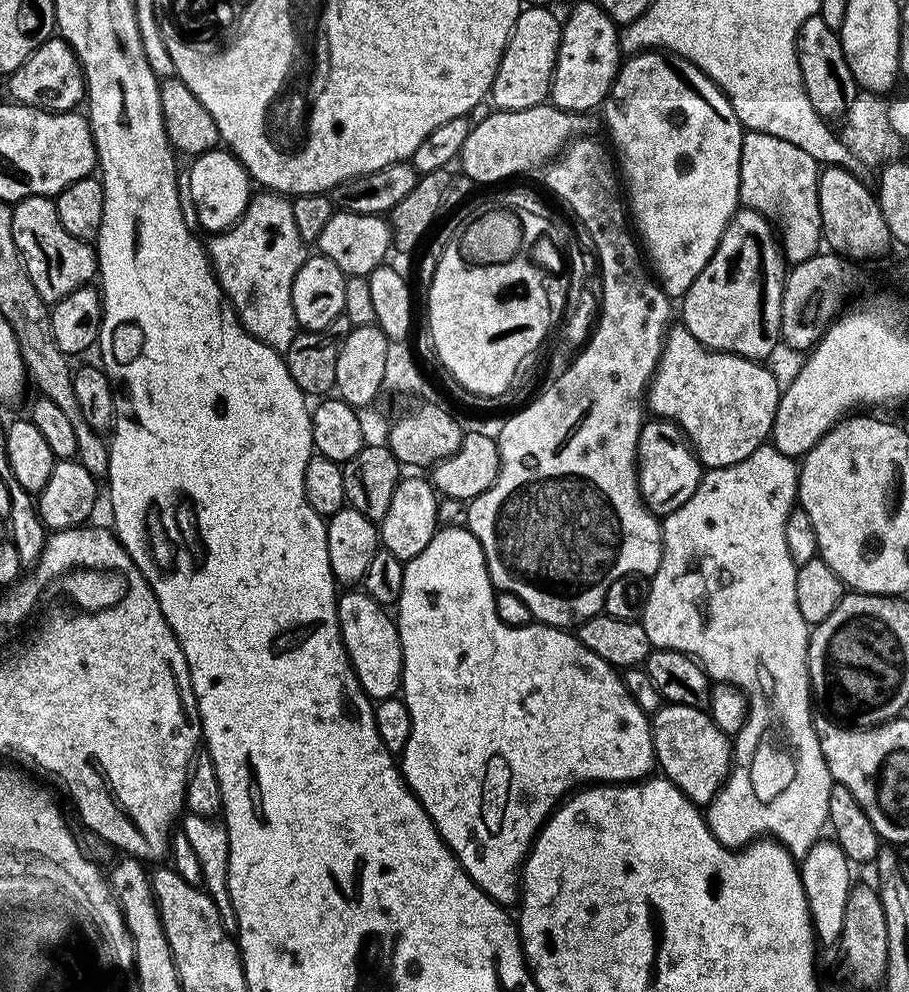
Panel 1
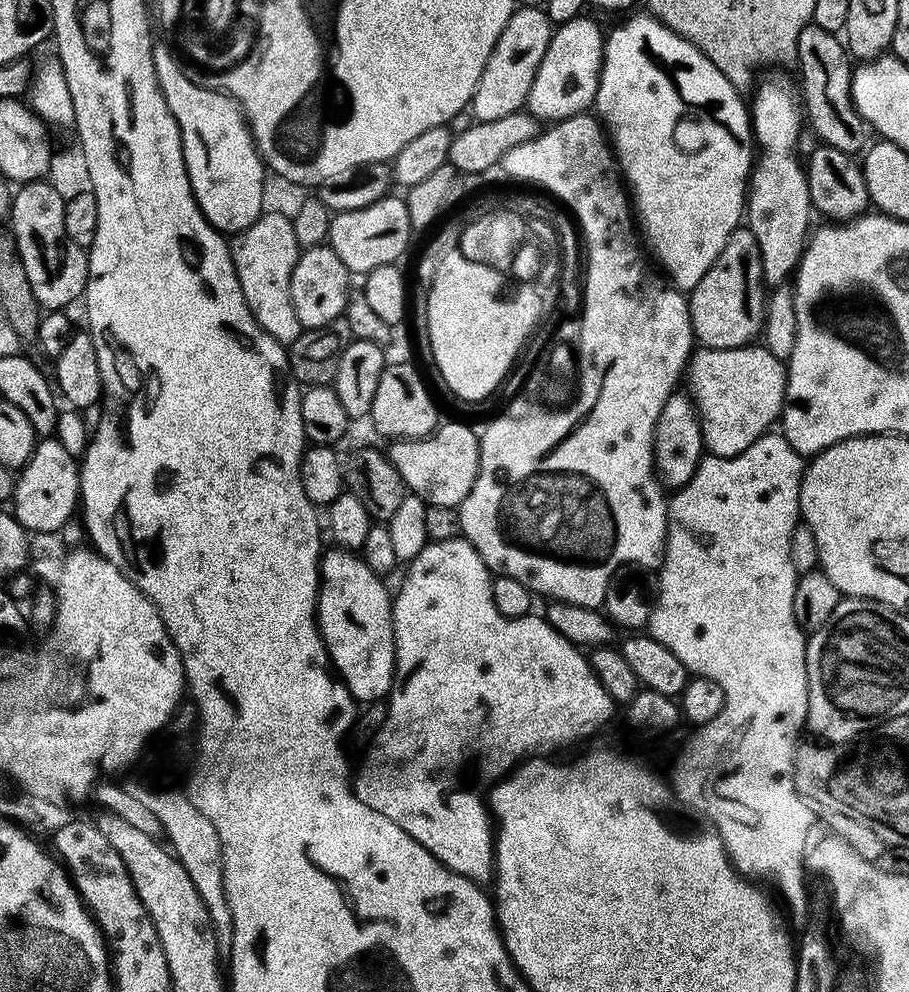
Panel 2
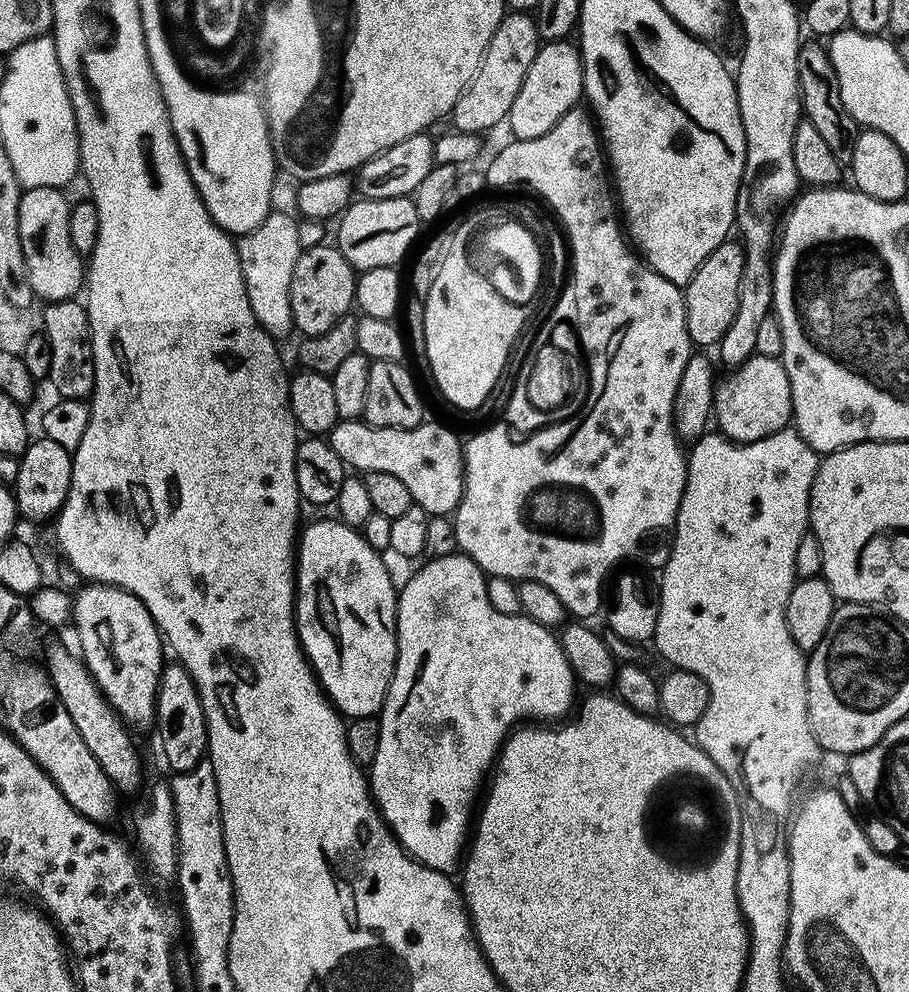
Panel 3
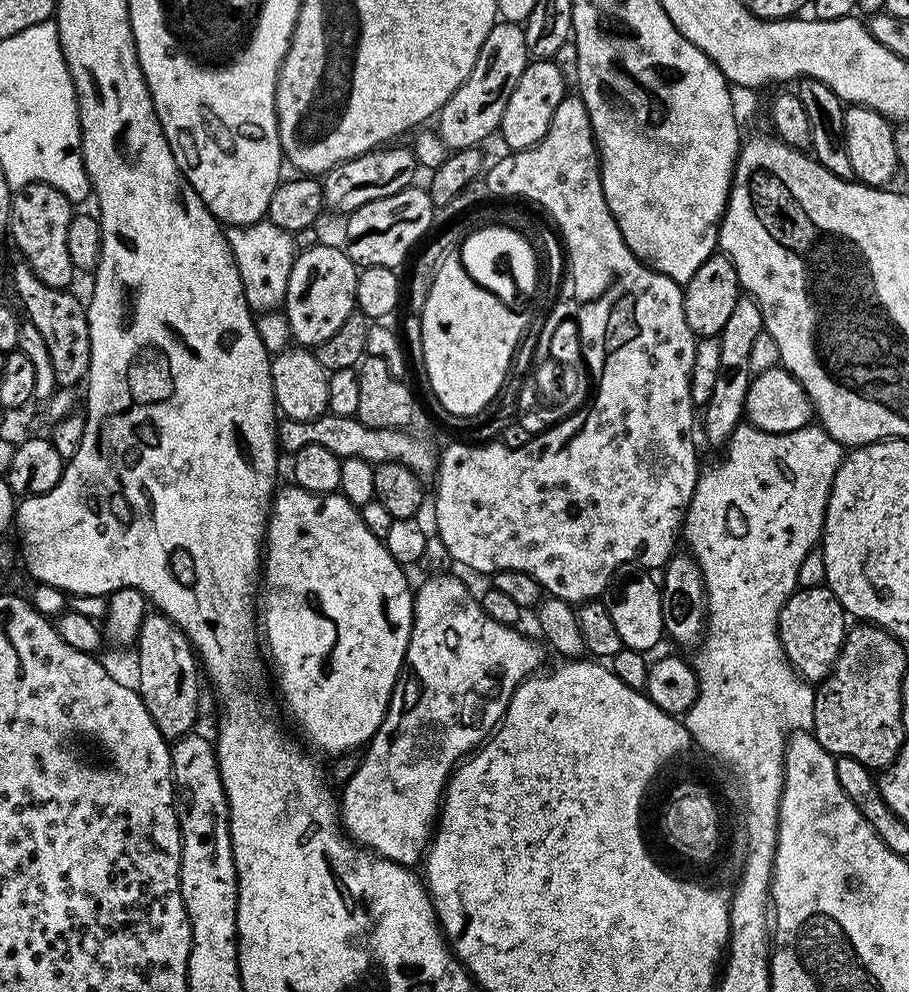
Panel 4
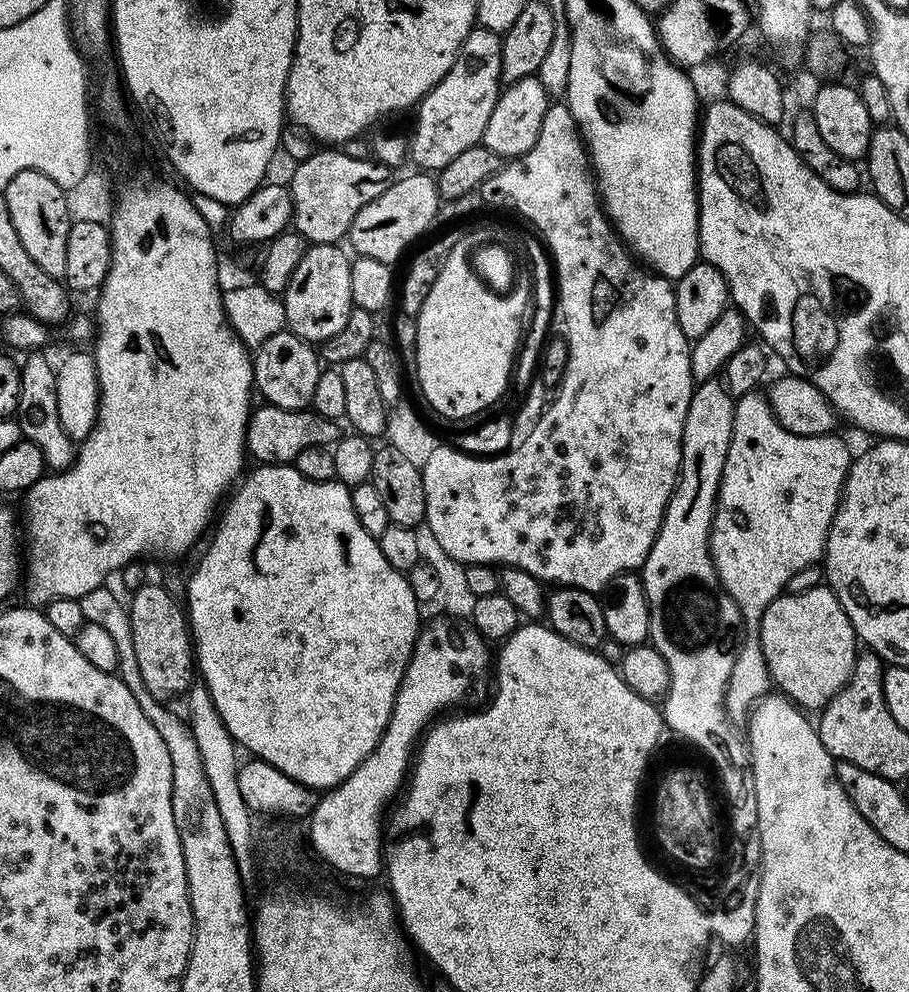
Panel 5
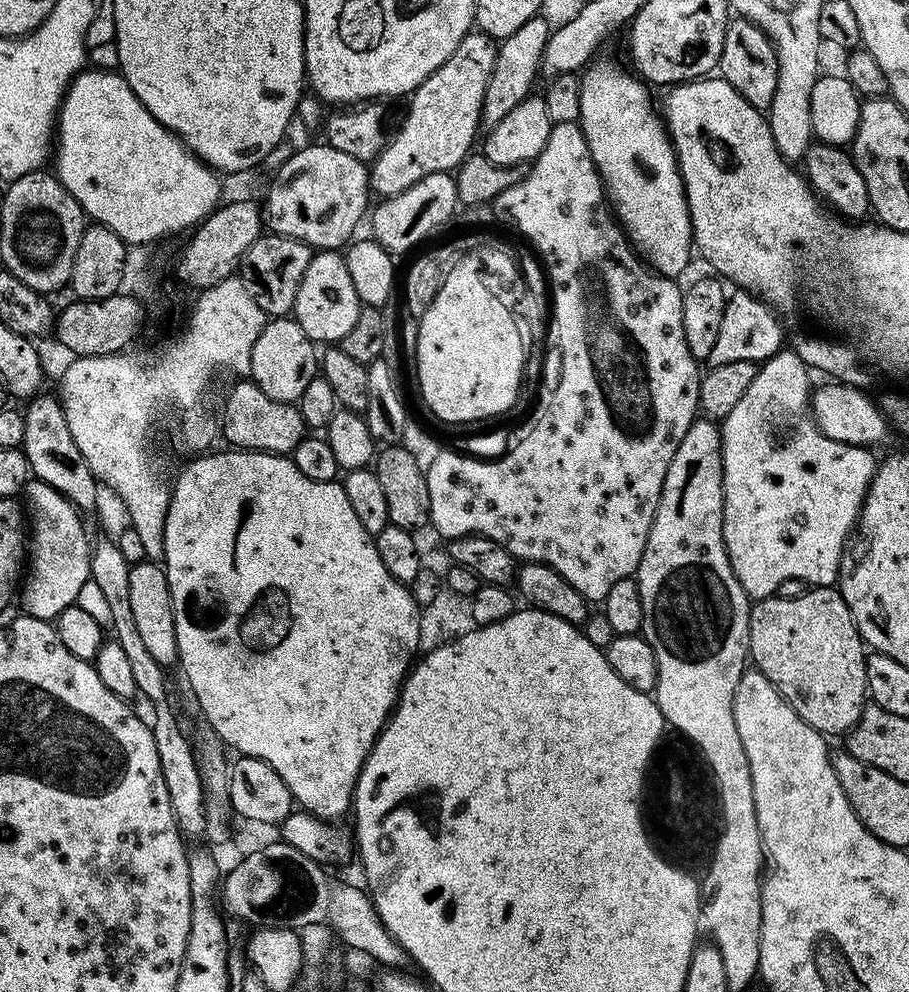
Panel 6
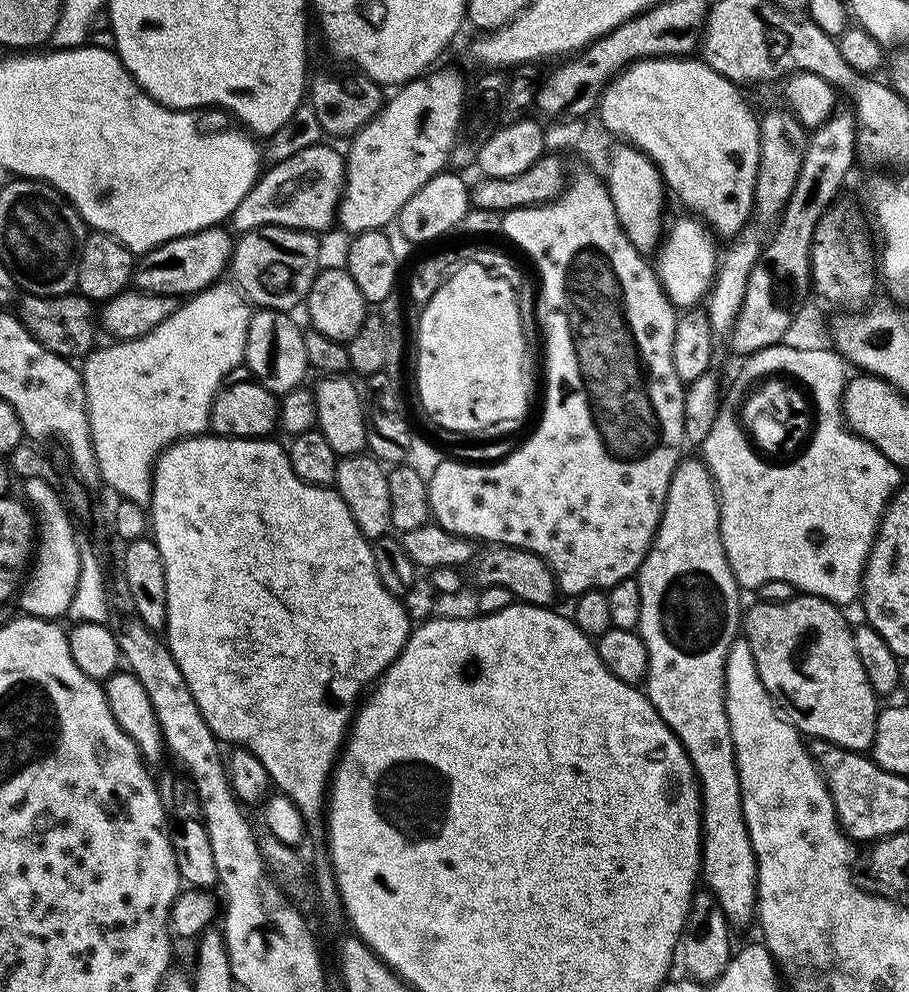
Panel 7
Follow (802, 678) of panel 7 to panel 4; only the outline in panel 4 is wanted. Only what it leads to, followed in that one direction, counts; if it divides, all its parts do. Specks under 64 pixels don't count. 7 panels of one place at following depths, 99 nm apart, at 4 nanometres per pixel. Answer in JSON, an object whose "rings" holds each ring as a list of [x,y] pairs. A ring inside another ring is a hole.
{"rings":[[[800,588],[789,596],[780,612],[780,644],[792,667],[809,682],[819,682],[828,675],[844,641],[846,613],[832,589]]]}

